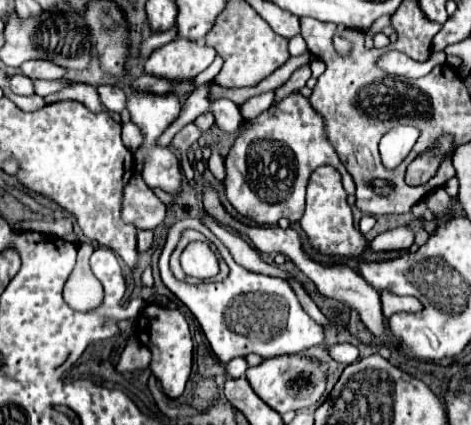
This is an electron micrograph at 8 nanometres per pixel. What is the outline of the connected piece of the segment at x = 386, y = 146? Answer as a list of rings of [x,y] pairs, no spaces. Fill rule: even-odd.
[[[395,126],[379,142],[379,153],[387,168],[395,168],[408,156],[419,138],[413,126]]]

